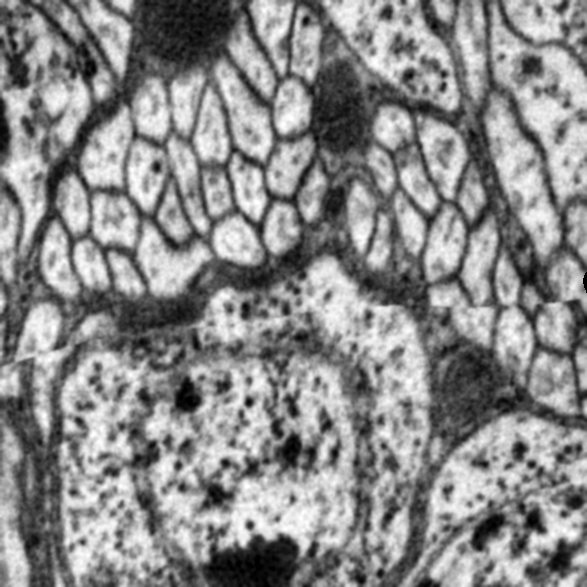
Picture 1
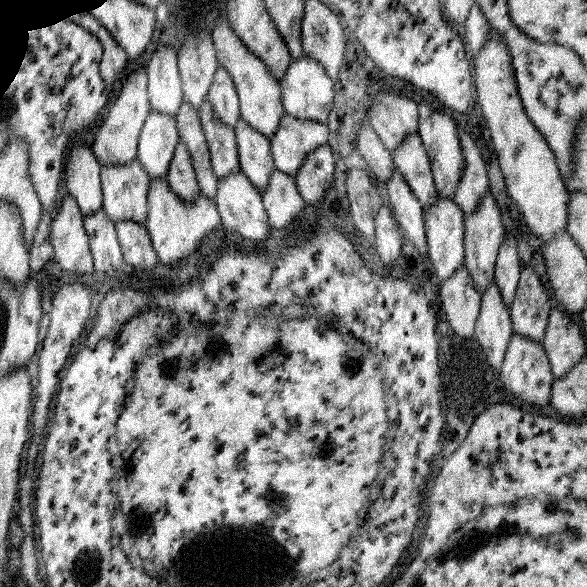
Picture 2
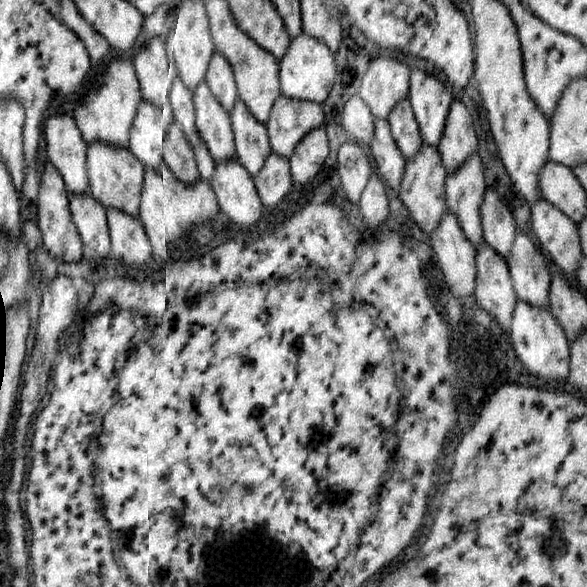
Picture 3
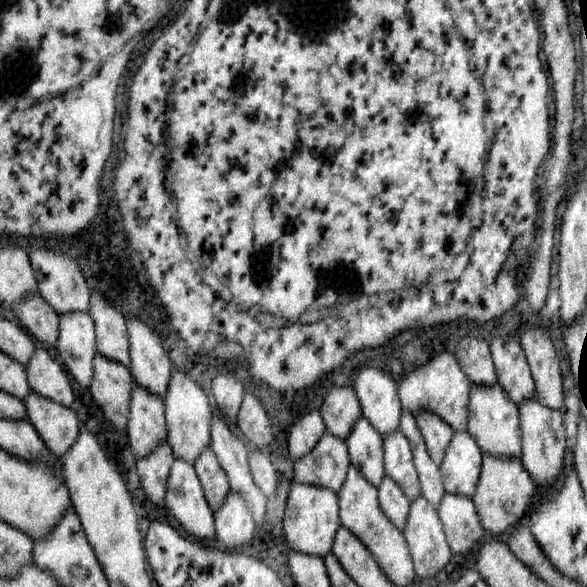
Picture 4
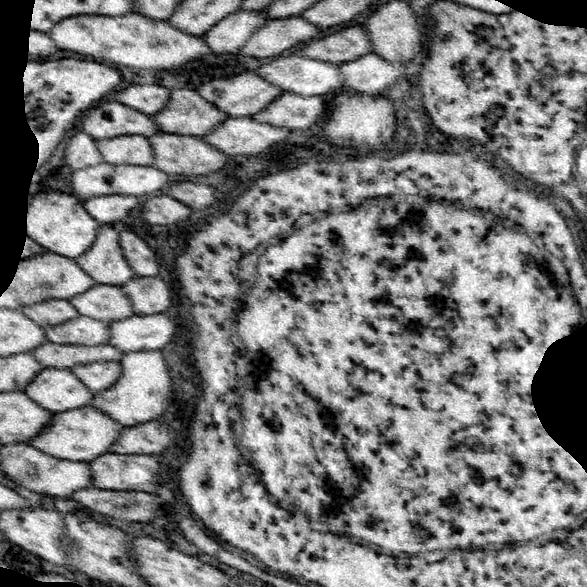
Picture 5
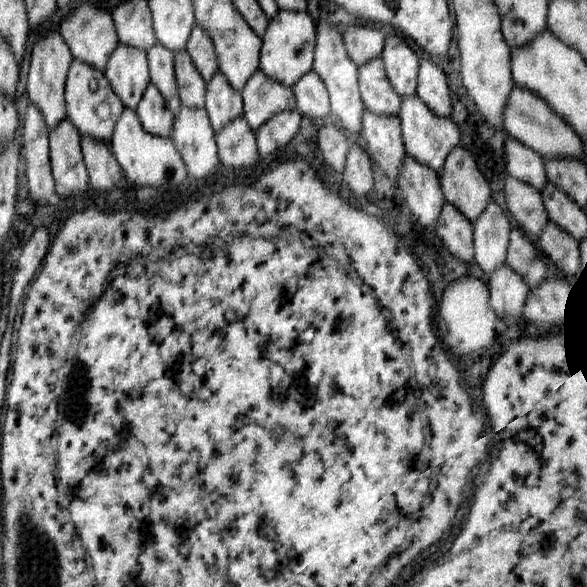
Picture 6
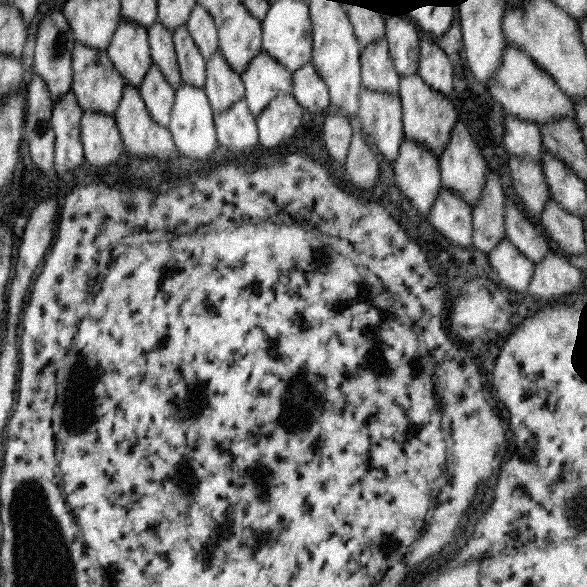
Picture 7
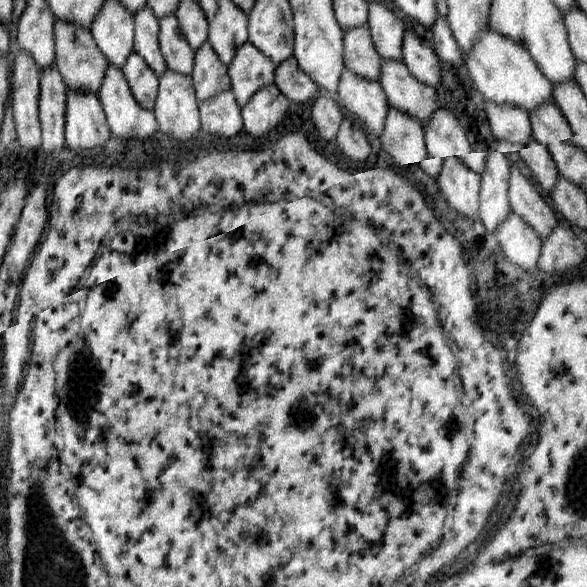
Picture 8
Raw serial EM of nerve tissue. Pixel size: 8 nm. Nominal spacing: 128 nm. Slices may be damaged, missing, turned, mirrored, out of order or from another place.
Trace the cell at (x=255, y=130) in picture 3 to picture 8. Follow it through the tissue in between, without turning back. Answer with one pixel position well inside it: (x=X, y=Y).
(x=210, y=77)

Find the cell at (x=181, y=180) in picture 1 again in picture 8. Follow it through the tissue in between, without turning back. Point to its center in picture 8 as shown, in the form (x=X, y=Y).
(x=147, y=45)

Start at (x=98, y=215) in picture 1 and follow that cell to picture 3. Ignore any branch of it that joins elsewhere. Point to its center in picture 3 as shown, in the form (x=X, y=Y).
(x=116, y=174)

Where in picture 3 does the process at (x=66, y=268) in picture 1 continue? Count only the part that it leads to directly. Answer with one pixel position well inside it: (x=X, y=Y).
(x=60, y=236)

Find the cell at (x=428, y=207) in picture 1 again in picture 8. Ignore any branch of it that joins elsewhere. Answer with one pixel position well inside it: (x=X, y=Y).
(x=360, y=57)

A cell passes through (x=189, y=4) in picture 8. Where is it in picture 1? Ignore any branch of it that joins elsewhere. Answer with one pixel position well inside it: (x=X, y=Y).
(x=211, y=139)

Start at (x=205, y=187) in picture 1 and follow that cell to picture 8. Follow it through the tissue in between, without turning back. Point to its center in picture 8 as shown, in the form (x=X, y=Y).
(x=179, y=56)

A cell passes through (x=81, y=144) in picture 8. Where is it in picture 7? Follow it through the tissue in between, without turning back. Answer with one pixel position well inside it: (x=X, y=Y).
(x=103, y=146)

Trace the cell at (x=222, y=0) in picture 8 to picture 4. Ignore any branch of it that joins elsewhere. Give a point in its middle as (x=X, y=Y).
(x=359, y=512)

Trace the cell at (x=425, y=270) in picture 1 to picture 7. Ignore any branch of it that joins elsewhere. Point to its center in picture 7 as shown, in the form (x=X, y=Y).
(x=381, y=116)

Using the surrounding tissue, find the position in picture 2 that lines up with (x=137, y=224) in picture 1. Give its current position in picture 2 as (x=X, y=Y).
(x=152, y=210)

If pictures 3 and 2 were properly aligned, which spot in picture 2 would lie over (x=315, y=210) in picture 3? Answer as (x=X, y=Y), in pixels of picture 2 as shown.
(x=316, y=220)

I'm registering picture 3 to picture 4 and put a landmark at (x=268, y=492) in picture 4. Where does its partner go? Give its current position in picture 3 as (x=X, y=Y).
(x=345, y=90)

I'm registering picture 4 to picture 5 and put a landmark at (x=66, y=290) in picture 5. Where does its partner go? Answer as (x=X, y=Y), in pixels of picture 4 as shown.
(x=373, y=506)

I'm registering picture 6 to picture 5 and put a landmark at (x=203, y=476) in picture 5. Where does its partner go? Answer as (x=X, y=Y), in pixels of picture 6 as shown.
(x=91, y=254)

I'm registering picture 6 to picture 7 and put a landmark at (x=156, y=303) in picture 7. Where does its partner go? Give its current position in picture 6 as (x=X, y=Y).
(x=149, y=305)

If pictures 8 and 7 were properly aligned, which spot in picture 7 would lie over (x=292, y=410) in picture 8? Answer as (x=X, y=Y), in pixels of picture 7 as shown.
(x=284, y=411)

